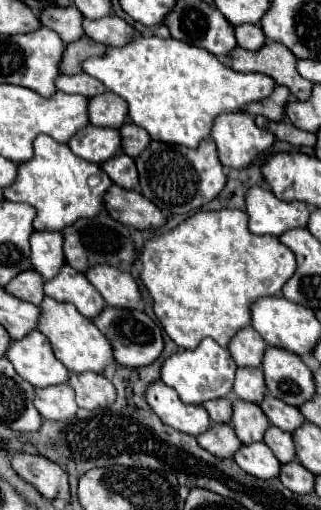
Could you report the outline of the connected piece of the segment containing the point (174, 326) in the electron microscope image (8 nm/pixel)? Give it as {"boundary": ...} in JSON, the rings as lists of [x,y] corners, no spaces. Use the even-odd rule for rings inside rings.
{"boundary":[[[221,209],[197,213],[183,221],[177,229],[157,235],[145,243],[139,255],[143,263],[141,279],[153,297],[153,309],[159,317],[165,333],[181,347],[195,349],[205,337],[215,339],[227,347],[231,335],[251,325],[251,305],[265,295],[279,295],[283,285],[293,277],[297,269],[295,255],[277,237],[255,235],[247,229],[247,213],[239,209]]]}

